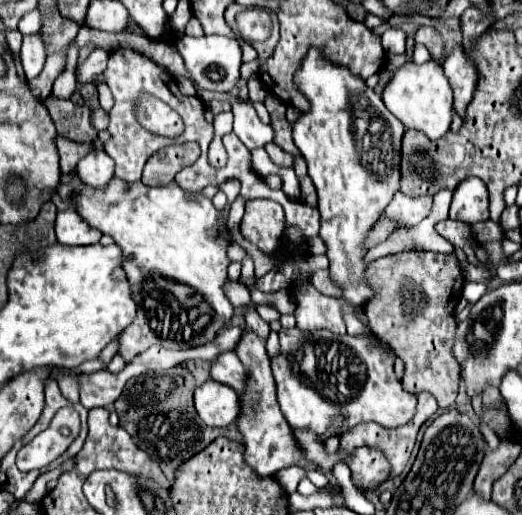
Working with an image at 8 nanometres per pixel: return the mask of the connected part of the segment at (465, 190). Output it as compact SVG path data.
M477 176L465 178L455 188L449 218L467 224L489 220L489 192L481 178Z

